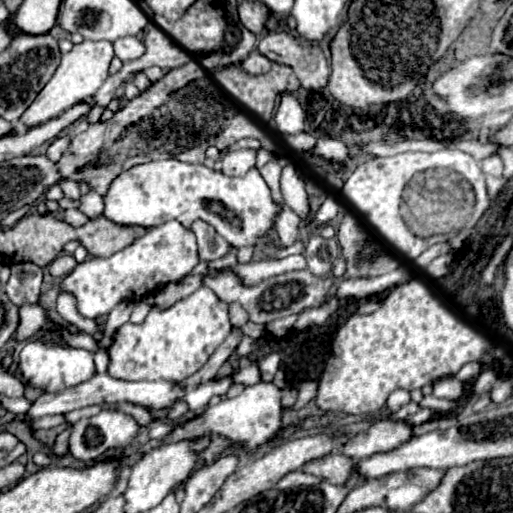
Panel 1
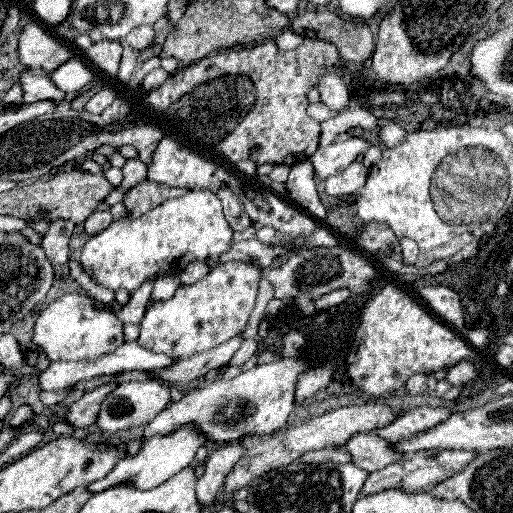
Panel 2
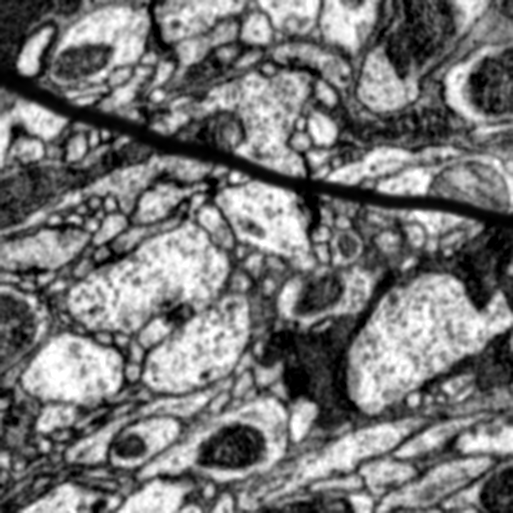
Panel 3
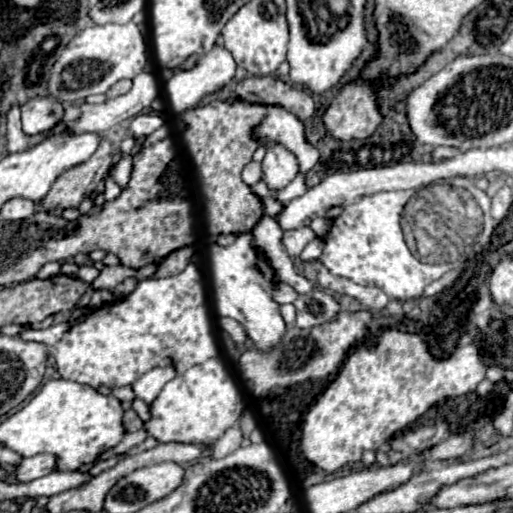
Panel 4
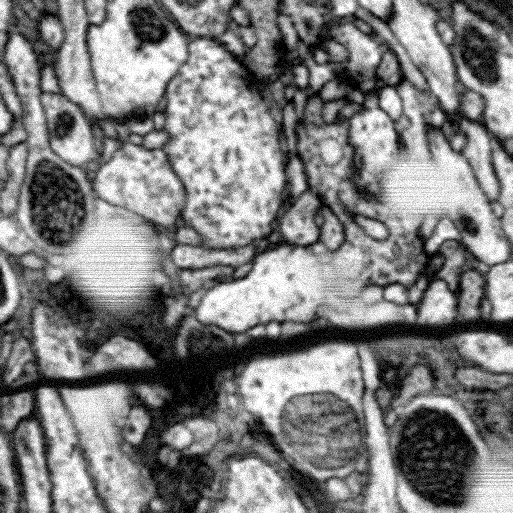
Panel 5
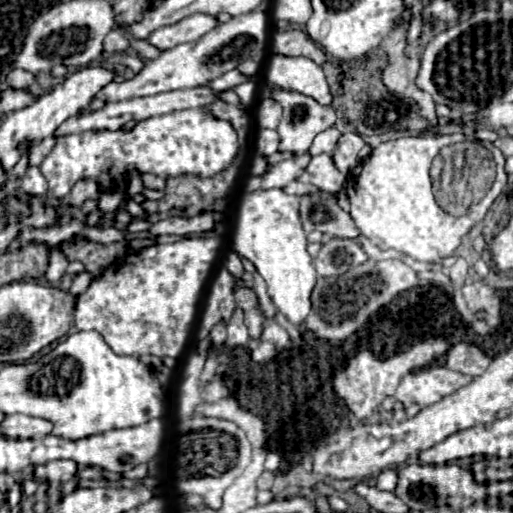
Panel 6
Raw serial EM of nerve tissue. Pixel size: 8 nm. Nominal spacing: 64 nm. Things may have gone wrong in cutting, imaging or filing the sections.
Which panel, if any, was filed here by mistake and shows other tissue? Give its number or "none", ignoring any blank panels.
none

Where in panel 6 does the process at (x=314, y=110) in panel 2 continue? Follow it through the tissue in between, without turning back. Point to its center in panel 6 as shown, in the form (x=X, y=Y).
(x=268, y=113)

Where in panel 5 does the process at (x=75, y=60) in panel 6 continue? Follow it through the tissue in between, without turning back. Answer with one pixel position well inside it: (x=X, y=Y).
(x=484, y=58)

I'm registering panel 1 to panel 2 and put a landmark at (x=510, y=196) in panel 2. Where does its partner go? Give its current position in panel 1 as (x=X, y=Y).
(x=480, y=209)

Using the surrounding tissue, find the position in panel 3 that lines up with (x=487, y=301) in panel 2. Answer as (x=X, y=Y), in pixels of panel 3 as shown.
(x=499, y=285)

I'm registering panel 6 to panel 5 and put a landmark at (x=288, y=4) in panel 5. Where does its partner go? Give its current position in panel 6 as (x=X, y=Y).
(x=37, y=231)

